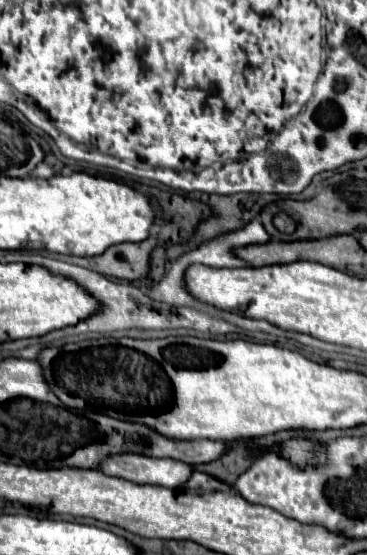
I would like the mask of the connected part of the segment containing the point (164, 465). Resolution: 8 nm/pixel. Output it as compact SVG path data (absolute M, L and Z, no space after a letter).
M110 454L100 466L104 474L118 476L136 484L156 484L166 488L182 486L192 470L188 464L172 458L152 458L144 454Z

